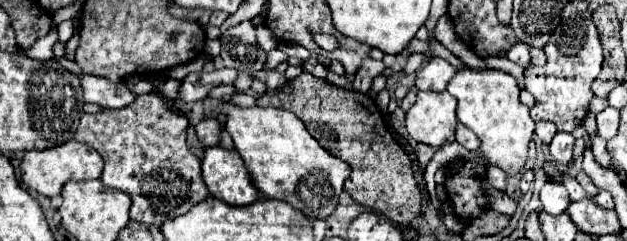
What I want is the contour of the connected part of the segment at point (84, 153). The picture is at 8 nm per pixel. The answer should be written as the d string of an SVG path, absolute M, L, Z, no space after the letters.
M69 140L57 148L49 148L49 150L29 150L25 152L23 160L21 160L21 180L23 184L33 190L33 192L39 192L47 198L55 198L59 196L61 188L65 182L69 180L95 180L99 178L103 172L103 158L101 154L87 146L87 144L81 144L81 142L75 142L75 140Z

